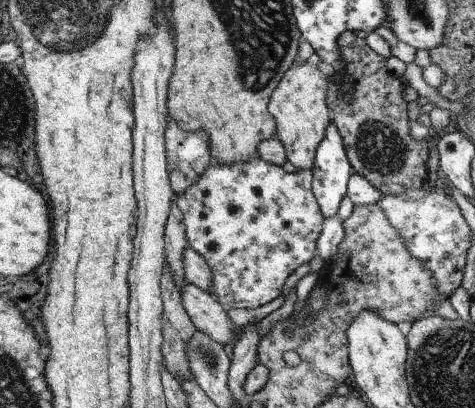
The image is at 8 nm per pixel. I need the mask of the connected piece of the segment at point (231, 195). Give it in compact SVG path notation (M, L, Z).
M260 156L247 163L220 165L212 162L186 192L177 195L187 241L208 263L213 274L212 296L226 308L258 308L281 295L286 278L317 253L317 240L323 227L322 211L312 190L313 172L285 172Z

